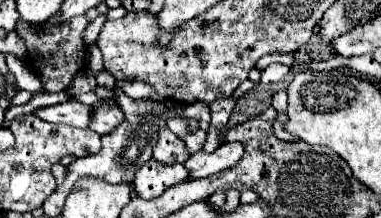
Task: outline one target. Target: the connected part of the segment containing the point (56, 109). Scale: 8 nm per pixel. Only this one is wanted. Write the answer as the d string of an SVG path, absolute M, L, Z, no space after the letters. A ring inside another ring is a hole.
M72 99L66 103L38 109L36 115L48 123L66 123L72 127L88 127L92 121L92 107Z

